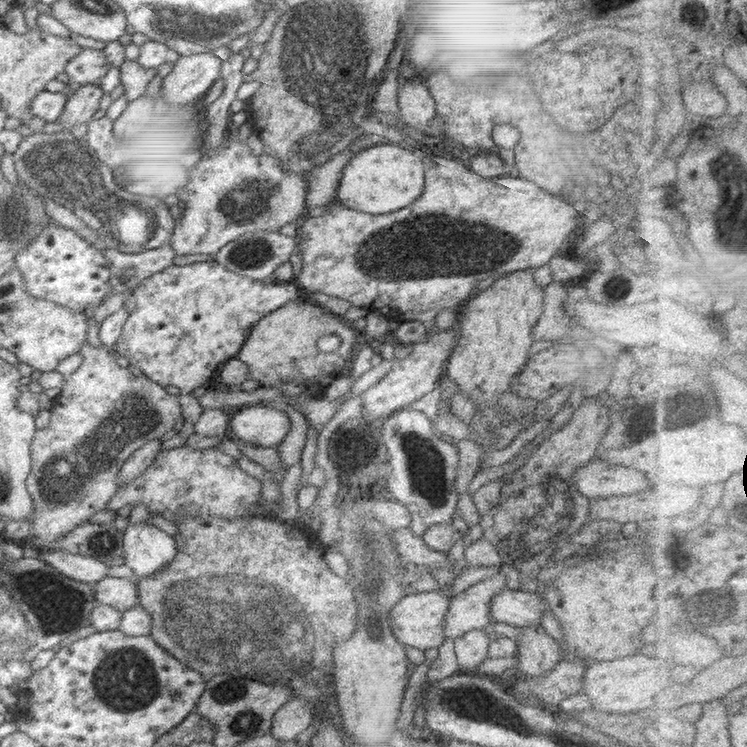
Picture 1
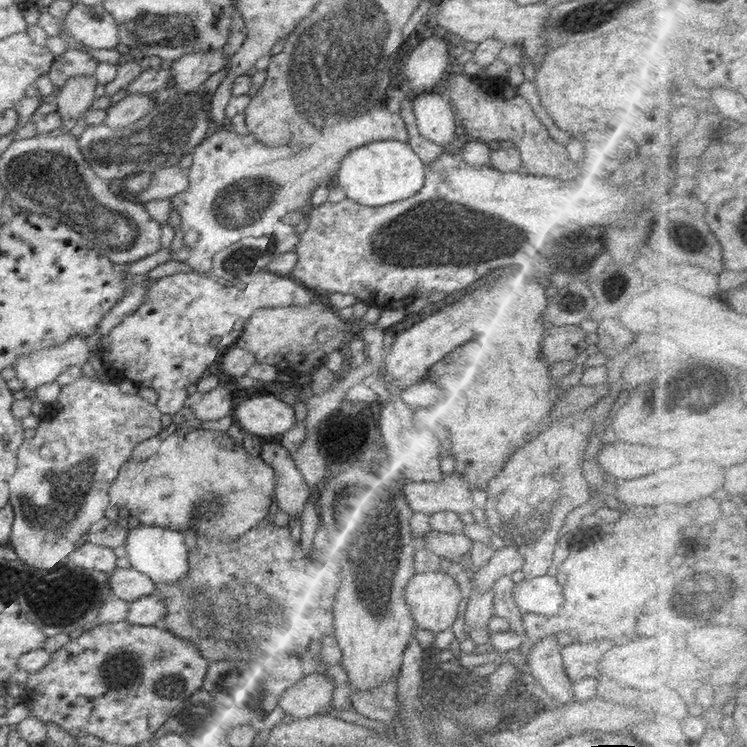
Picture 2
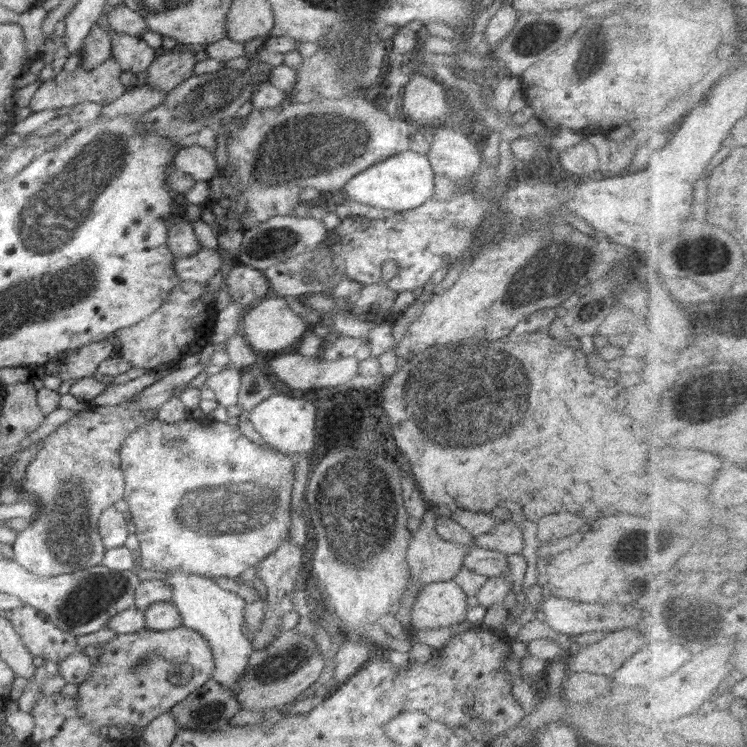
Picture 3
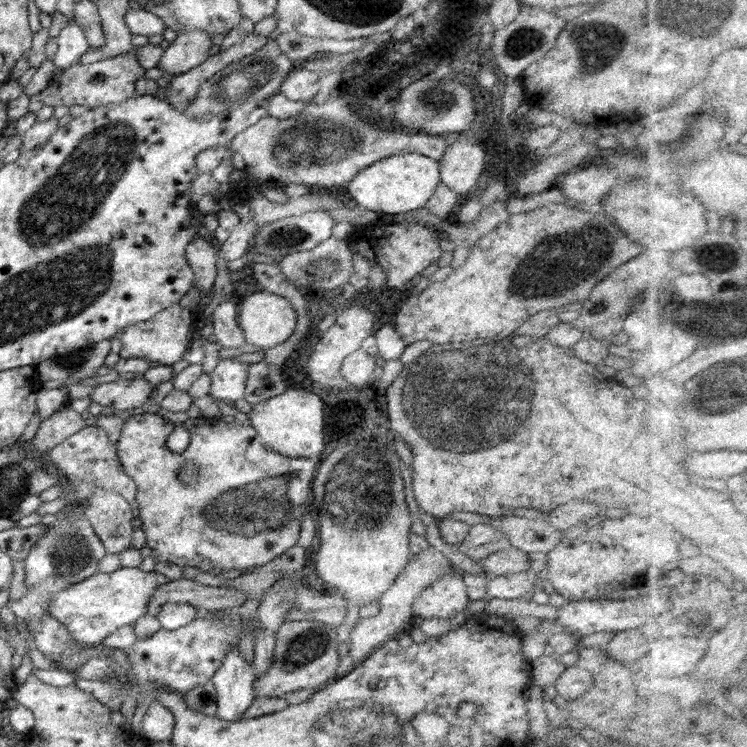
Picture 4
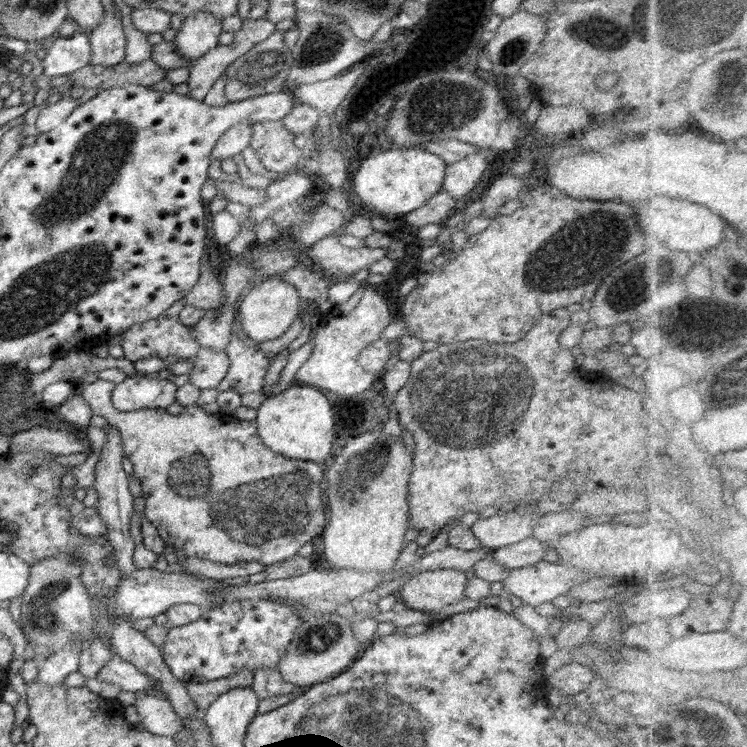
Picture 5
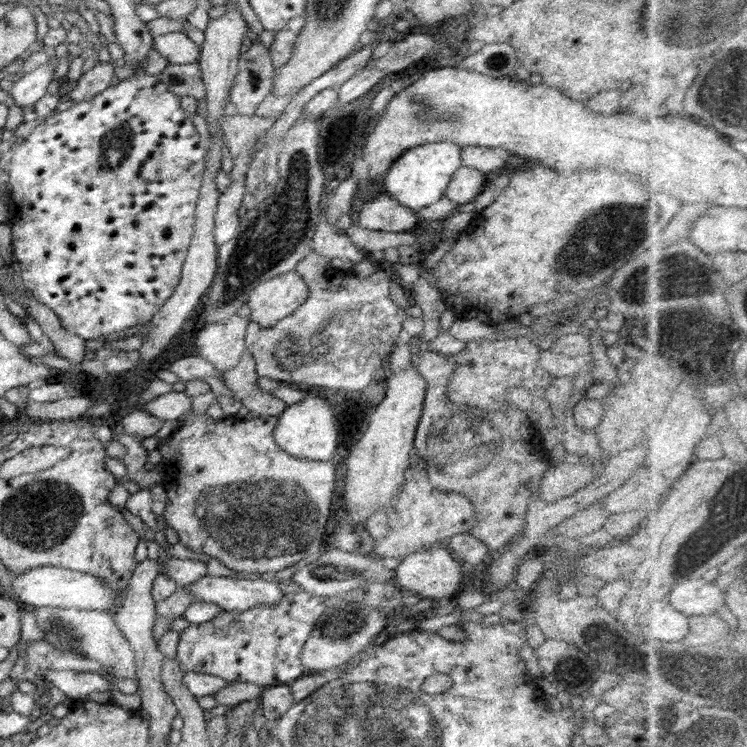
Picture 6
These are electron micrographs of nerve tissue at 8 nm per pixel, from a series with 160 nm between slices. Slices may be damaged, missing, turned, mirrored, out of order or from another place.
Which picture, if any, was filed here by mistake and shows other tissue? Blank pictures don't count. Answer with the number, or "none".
none

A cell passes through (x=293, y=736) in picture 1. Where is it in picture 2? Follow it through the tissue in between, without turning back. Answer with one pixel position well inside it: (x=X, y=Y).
(x=312, y=694)

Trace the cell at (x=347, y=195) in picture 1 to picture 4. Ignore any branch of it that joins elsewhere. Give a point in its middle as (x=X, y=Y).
(x=402, y=183)

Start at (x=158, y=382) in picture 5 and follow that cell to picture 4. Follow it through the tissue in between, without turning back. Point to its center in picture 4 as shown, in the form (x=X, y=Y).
(x=122, y=395)

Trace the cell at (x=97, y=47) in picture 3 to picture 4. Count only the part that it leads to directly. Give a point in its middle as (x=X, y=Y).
(x=85, y=10)

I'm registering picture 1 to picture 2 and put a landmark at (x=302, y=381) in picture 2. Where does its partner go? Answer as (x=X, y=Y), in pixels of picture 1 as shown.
(x=307, y=390)

